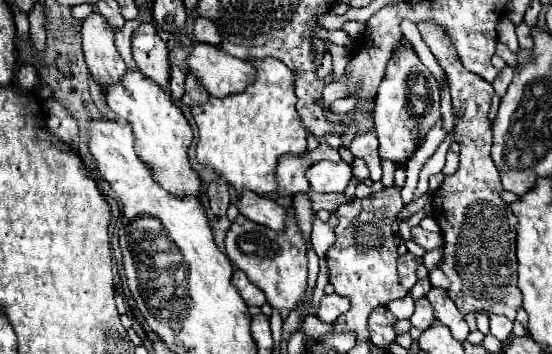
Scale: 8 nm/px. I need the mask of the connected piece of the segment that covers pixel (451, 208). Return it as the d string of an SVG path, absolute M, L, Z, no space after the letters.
M420 22L418 30L436 56L438 64L444 68L452 94L454 114L460 114L456 122L456 140L462 146L460 166L454 174L444 178L442 186L432 196L432 216L436 218L444 236L444 254L438 266L450 278L448 296L454 300L462 314L502 314L514 322L516 312L522 306L522 292L518 288L516 276L518 220L512 214L510 204L506 204L500 196L504 192L500 172L490 158L492 128L488 122L488 108L494 90L488 82L480 80L460 64L452 42L448 42L448 36L444 30L440 30L440 26L432 26L432 22Z

